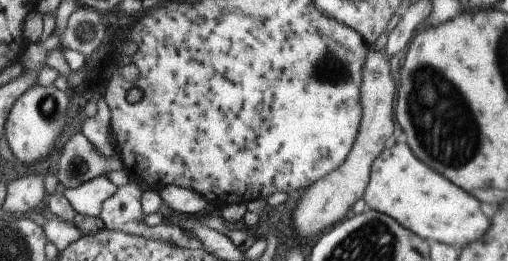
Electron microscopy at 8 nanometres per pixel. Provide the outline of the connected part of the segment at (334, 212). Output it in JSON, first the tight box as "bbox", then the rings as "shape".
{"bbox":[291,46,395,237],"shape":[[[369,46],[364,55],[360,75],[360,122],[354,135],[349,153],[343,163],[330,171],[325,177],[312,183],[308,190],[299,197],[295,209],[291,211],[291,227],[297,237],[311,237],[315,233],[323,233],[333,224],[340,222],[351,212],[351,206],[357,199],[361,199],[368,182],[369,172],[373,160],[384,148],[385,139],[393,133],[393,95],[395,87],[389,72],[388,55],[384,50],[375,50]]]}

